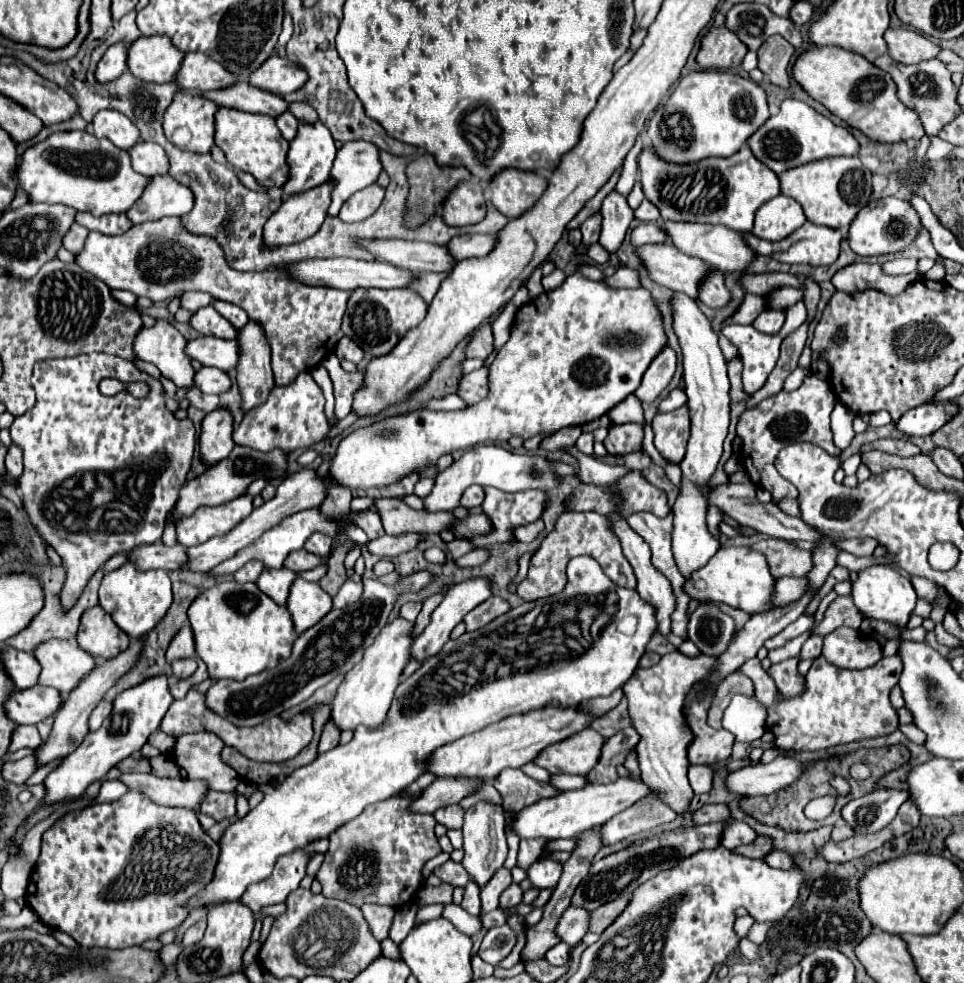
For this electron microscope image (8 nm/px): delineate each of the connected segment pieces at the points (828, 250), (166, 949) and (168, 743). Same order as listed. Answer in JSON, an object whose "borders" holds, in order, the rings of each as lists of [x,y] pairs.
{"borders":[[[[805,223],[803,227],[799,227],[791,237],[783,239],[783,241],[765,241],[765,239],[759,239],[755,237],[753,233],[741,233],[747,247],[751,247],[755,253],[759,255],[767,255],[767,257],[773,257],[781,263],[803,263],[803,265],[813,265],[813,267],[827,267],[831,263],[837,261],[839,257],[839,245],[841,245],[841,239],[843,239],[843,233],[839,229],[831,229],[831,227],[819,227],[819,225],[813,225],[813,223]]],[[[175,943],[164,945],[159,951],[159,959],[165,967],[175,963],[183,947]]],[[[155,731],[155,733],[151,733],[149,743],[151,743],[153,747],[157,747],[161,753],[169,753],[171,747],[173,747],[173,743],[175,743],[175,737],[165,735],[163,731]]]]}

